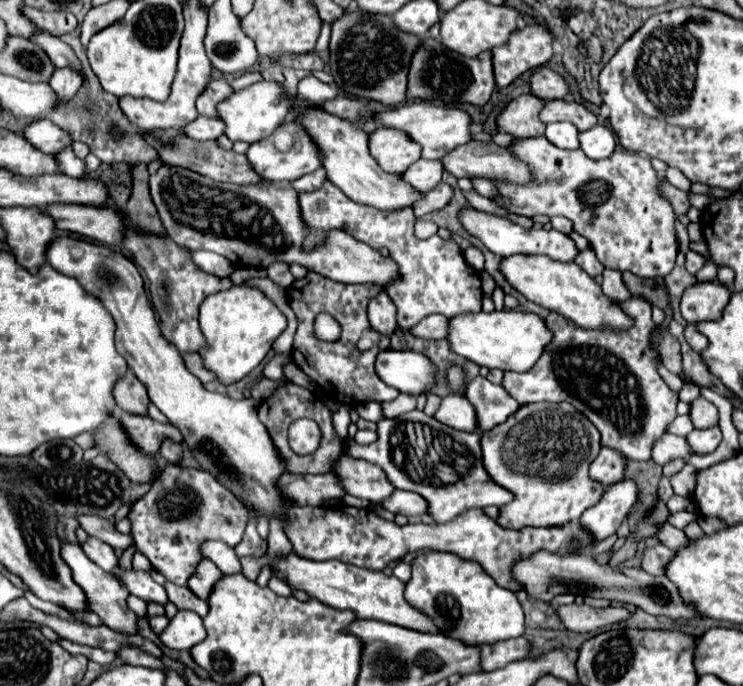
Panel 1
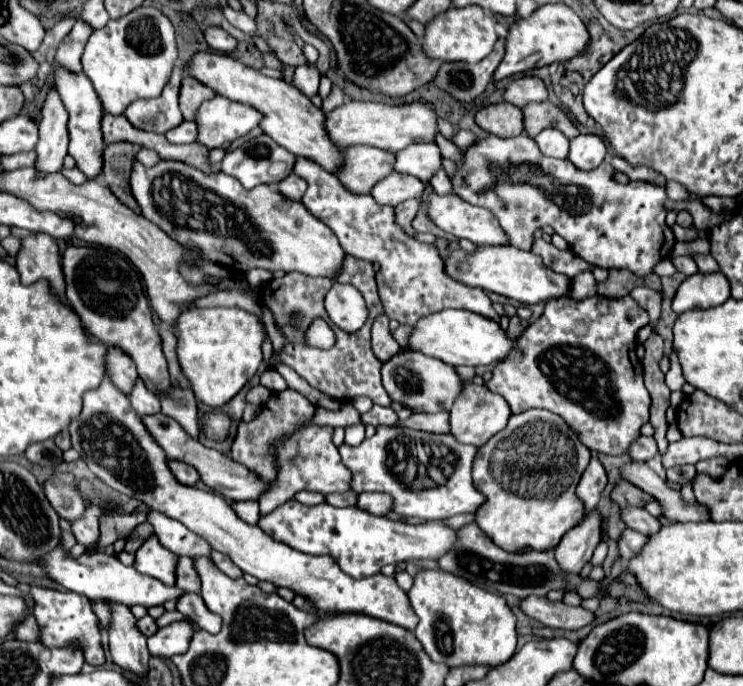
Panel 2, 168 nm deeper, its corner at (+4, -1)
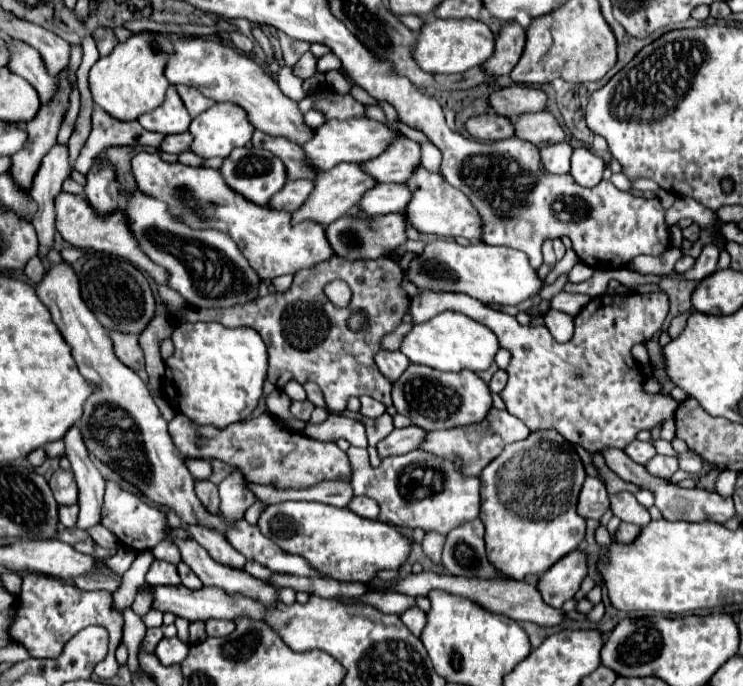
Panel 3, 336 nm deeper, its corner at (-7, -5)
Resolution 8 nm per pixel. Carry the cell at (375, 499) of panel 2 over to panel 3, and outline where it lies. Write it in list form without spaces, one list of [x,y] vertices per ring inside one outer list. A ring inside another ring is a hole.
[[[354,497],[352,503],[348,505],[348,509],[352,509],[356,515],[368,517],[368,519],[378,519],[378,513],[380,513],[380,505],[376,501],[372,501],[370,497]]]

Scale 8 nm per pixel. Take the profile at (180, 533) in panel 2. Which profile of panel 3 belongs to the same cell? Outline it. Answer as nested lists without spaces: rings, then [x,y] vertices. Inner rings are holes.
[[[170,539],[162,541],[151,551],[156,559],[162,559],[162,561],[172,561],[174,565],[178,565],[178,563],[180,563],[181,556],[179,550],[176,547],[176,543]]]

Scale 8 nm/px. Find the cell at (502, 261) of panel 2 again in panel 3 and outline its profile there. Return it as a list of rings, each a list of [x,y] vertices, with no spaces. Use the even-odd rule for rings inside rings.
[[[440,239],[428,243],[420,257],[410,263],[406,279],[414,285],[436,291],[444,289],[466,293],[486,305],[518,305],[534,295],[540,295],[544,289],[544,279],[540,279],[536,269],[532,269],[528,255],[522,251],[484,243],[470,243],[468,247],[462,247],[456,241]]]

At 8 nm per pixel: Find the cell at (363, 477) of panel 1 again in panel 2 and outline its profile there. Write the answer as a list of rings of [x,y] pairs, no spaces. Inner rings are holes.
[[[307,425],[293,433],[291,437],[279,439],[273,443],[275,447],[275,461],[279,465],[277,477],[271,481],[269,489],[259,495],[259,507],[261,513],[271,513],[277,505],[283,501],[291,499],[297,491],[309,489],[317,493],[341,493],[341,491],[351,491],[349,489],[349,469],[341,463],[341,457],[337,453],[337,447],[331,441],[333,437],[333,427],[319,427],[319,425]]]

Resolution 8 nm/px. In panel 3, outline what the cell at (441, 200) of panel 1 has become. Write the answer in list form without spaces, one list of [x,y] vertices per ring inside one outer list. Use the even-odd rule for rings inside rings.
[[[390,213],[390,215],[382,215],[382,217],[372,217],[372,219],[340,217],[326,227],[326,235],[338,257],[374,259],[374,257],[382,257],[382,253],[386,255],[390,249],[406,243],[408,241],[406,227],[408,227],[408,221],[404,219],[404,213]]]

